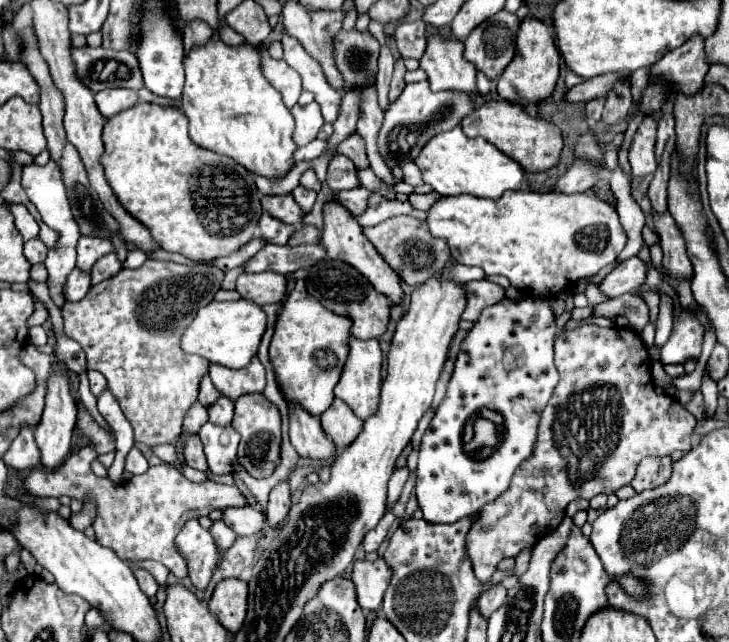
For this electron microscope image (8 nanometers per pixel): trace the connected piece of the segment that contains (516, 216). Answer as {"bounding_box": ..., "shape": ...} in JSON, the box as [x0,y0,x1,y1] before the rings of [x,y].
{"bounding_box":[427,192,627,300],"shape":[[[507,192],[501,200],[447,196],[431,206],[427,226],[433,236],[447,240],[453,262],[479,266],[487,276],[505,276],[513,288],[541,300],[551,300],[577,280],[615,262],[627,242],[617,210],[587,192]]]}

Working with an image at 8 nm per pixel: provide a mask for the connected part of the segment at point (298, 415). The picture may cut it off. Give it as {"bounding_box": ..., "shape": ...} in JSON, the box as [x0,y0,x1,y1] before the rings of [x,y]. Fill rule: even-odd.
{"bounding_box":[289,402,337,460],"shape":[[[297,402],[289,404],[289,438],[299,456],[327,460],[337,454],[335,444],[325,436],[319,420]]]}

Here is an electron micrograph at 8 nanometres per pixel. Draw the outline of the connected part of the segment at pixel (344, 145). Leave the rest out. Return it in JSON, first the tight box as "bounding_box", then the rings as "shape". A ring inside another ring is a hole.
{"bounding_box":[337,134,369,170],"shape":[[[353,134],[349,136],[347,140],[343,140],[339,146],[337,146],[337,154],[343,154],[347,156],[357,170],[365,170],[369,168],[369,160],[367,160],[367,154],[365,154],[365,142],[361,140],[361,136]]]}

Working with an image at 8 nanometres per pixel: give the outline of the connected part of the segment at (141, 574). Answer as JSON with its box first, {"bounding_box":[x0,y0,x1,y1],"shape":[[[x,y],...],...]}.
{"bounding_box":[133,568,159,598],"shape":[[[137,568],[133,574],[135,574],[137,582],[139,582],[139,588],[141,588],[149,598],[153,598],[153,596],[157,594],[157,590],[159,590],[157,580],[155,580],[147,570],[143,570],[143,568]]]}

